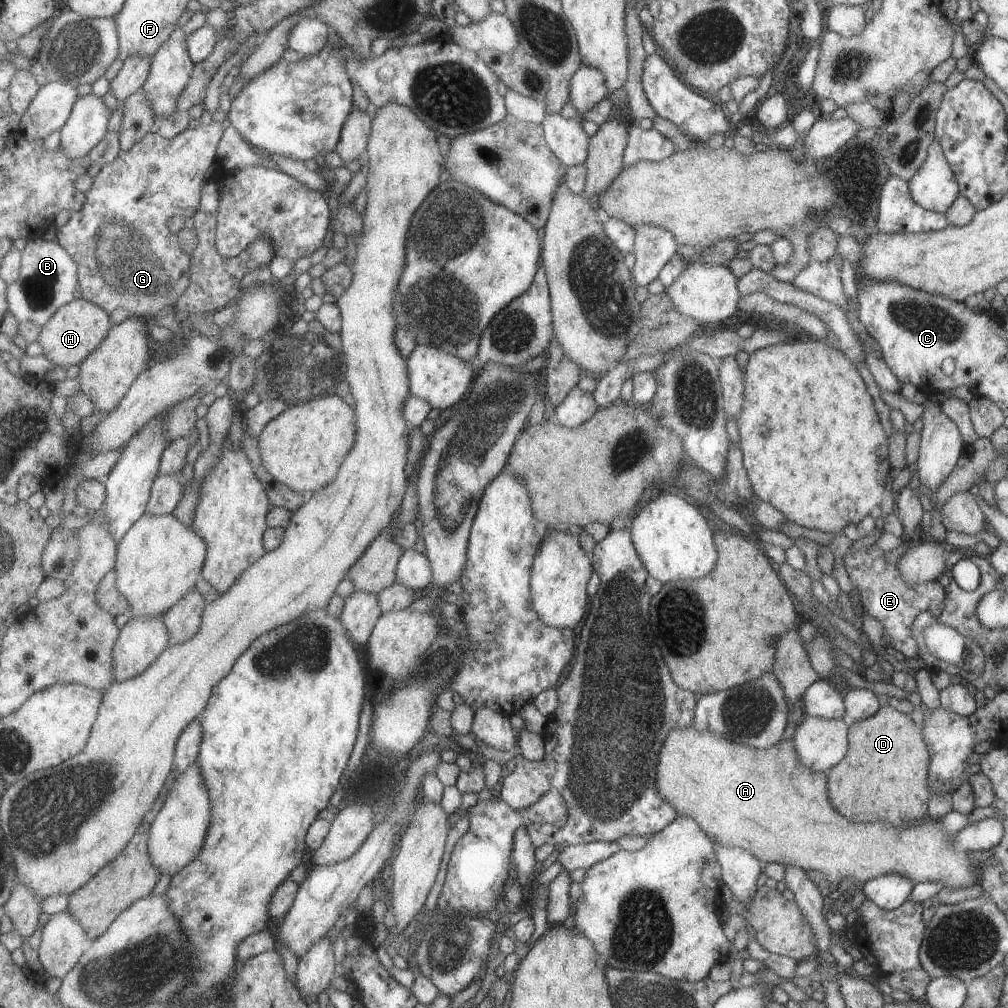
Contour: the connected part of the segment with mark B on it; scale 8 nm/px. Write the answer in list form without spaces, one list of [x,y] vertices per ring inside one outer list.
[[[32,239],[23,251],[23,256],[22,277],[9,286],[10,312],[19,323],[31,321],[44,328],[64,306],[81,297],[79,265],[58,241]]]

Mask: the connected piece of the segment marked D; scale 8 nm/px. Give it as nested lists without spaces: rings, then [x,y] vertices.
[[[882,706],[879,712],[867,720],[850,722],[848,753],[826,773],[830,803],[850,822],[886,820],[892,824],[900,824],[924,820],[927,818],[932,794],[929,788],[929,765],[929,750],[926,749],[922,728],[913,722],[910,714],[890,706]]]

